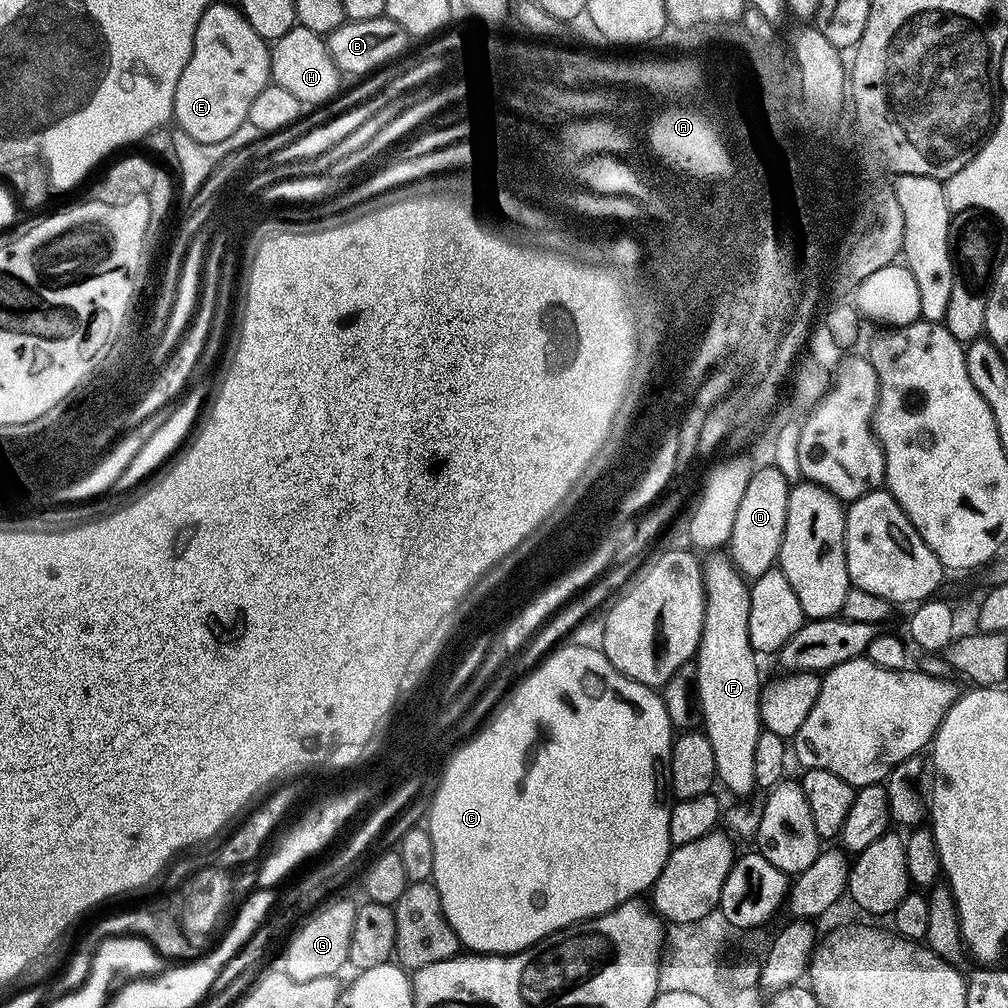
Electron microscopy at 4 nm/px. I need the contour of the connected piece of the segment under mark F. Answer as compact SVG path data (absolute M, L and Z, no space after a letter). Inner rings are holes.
M712 554L709 560L703 561L704 569L704 629L702 630L702 638L700 645L696 647L696 655L694 657L694 667L696 670L695 686L696 699L700 706L700 715L702 717L702 731L704 735L710 738L710 746L714 746L714 762L716 763L716 779L722 785L725 784L736 798L748 798L757 791L756 771L754 770L754 746L758 746L758 734L762 731L760 722L760 690L762 687L762 679L760 680L760 664L758 661L758 653L752 648L750 642L750 587L749 581L740 575L740 571L736 569L731 559L724 554Z

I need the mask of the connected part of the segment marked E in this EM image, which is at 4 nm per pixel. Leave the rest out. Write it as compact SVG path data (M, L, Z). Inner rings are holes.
M209 3L198 18L192 53L174 90L172 115L175 123L180 123L179 131L203 144L230 138L238 126L246 123L251 103L270 84L271 74L269 41L254 34L254 26L246 22L235 3Z

